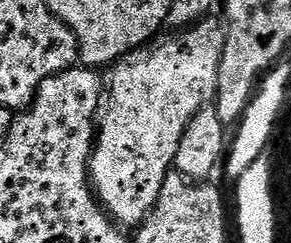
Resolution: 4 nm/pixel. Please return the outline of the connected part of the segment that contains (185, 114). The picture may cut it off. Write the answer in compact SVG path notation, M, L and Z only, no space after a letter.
M206 18L200 24L178 31L162 44L142 46L112 65L113 93L110 96L108 93L99 120L93 156L89 159L89 178L97 199L118 225L140 226L144 222L157 205L167 174L177 163L177 151L191 118L216 97L226 29L220 19L213 19Z

